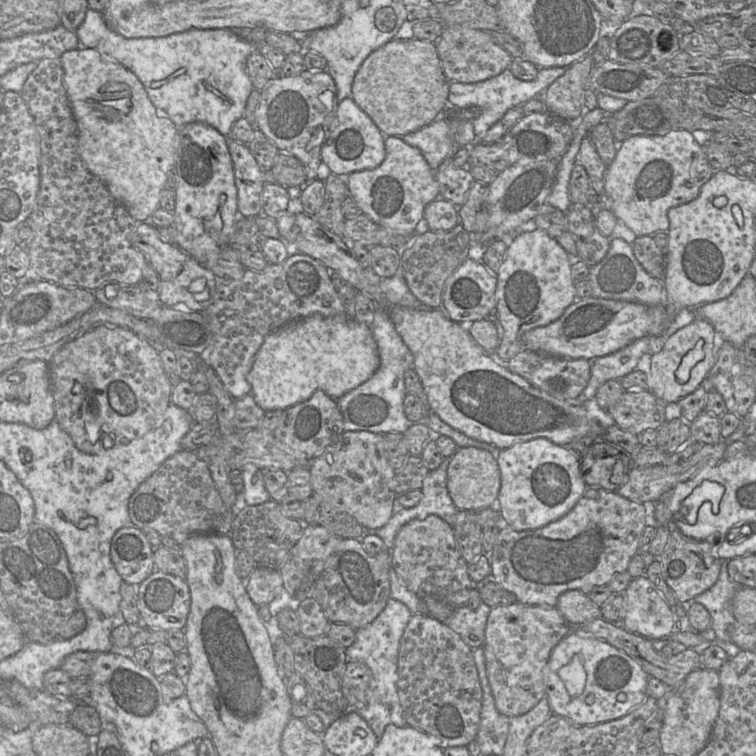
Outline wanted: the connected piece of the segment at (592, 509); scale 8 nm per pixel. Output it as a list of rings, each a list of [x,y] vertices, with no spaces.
[[[587,487],[576,505],[561,518],[534,530],[517,531],[507,524],[501,524],[495,546],[489,554],[491,564],[491,576],[503,589],[513,593],[517,601],[526,605],[556,607],[559,596],[567,590],[579,590],[589,593],[595,586],[607,585],[616,573],[627,570],[633,556],[640,551],[640,539],[645,526],[650,520],[650,507],[654,503],[639,503],[620,496],[617,491],[606,491],[601,487]]]

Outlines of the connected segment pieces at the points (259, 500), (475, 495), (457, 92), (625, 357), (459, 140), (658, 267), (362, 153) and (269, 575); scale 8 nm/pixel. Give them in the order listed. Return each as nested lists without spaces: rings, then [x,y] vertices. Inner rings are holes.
[[[247,463],[241,467],[242,477],[244,481],[244,489],[242,493],[236,495],[236,501],[232,508],[254,506],[262,504],[271,499],[262,476],[261,469],[252,463]]]
[[[477,447],[458,448],[447,469],[447,488],[459,510],[479,511],[497,502],[501,486],[497,459],[487,450]]]
[[[567,67],[539,68],[536,78],[532,81],[523,81],[516,78],[510,69],[505,69],[500,74],[484,81],[476,83],[449,83],[448,109],[464,109],[477,106],[483,113],[489,111],[490,117],[494,115],[504,116],[511,108],[522,106],[530,99],[541,97],[546,88],[558,77],[564,74]]]
[[[645,336],[639,339],[634,340],[629,345],[625,346],[624,348],[599,358],[596,358],[591,361],[591,374],[590,379],[585,387],[585,389],[582,391],[582,393],[575,399],[575,400],[567,400],[572,401],[573,403],[578,403],[582,405],[586,401],[595,398],[596,392],[599,389],[599,387],[604,384],[608,380],[619,380],[628,373],[634,371],[641,359],[641,357],[648,353],[650,350],[650,339],[655,336]]]
[[[439,116],[421,129],[400,136],[407,144],[418,148],[430,168],[435,171],[451,153],[462,146],[475,143],[471,120]]]
[[[638,236],[632,243],[635,258],[653,278],[664,280],[667,257],[651,236]]]
[[[351,97],[340,101],[337,126],[321,148],[321,160],[336,175],[378,167],[386,156],[383,133]]]
[[[256,566],[245,581],[246,591],[257,606],[270,603],[283,587],[279,569]]]

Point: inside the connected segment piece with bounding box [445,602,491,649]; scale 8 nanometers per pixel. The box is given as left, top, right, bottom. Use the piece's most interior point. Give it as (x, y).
(470, 624)

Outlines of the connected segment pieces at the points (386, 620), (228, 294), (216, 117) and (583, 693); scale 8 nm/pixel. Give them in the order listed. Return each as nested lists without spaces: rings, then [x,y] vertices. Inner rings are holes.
[[[390,597],[385,608],[371,623],[356,629],[355,641],[345,649],[347,662],[362,662],[371,671],[371,681],[363,704],[357,709],[349,710],[356,711],[367,722],[377,739],[382,737],[387,725],[392,724],[397,727],[404,727],[407,725],[403,717],[403,710],[400,705],[397,691],[398,650],[400,639],[412,615],[413,614],[405,604]]]
[[[301,253],[288,257],[280,264],[269,263],[260,272],[246,269],[239,280],[216,276],[214,301],[200,313],[209,325],[211,342],[199,357],[214,369],[234,400],[251,393],[247,375],[268,335],[285,324],[313,314],[323,317],[347,315],[327,267]]]
[[[88,8],[85,18],[75,30],[81,47],[95,49],[108,62],[117,62],[130,70],[141,82],[148,98],[162,115],[178,128],[193,122],[212,126],[227,136],[233,124],[244,116],[247,98],[254,89],[246,71],[246,58],[256,46],[230,29],[189,29],[164,37],[125,38],[112,31],[103,14]]]
[[[571,631],[553,649],[545,667],[546,698],[554,715],[566,717],[577,725],[594,725],[621,718],[639,706],[647,697],[648,679],[640,664],[624,651]]]

